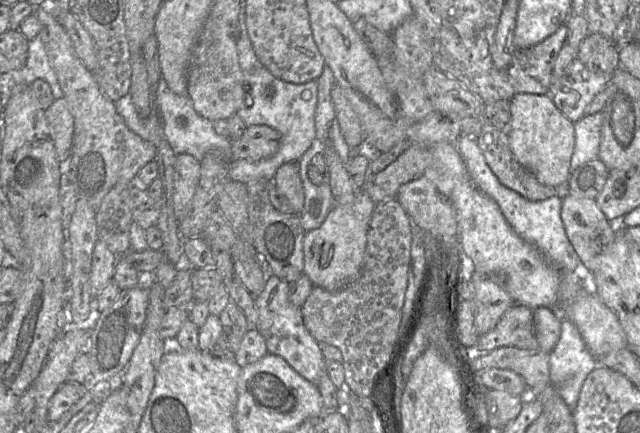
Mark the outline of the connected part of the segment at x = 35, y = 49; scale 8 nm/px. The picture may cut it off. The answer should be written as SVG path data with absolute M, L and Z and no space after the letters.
M39 37L31 39L28 43L26 72L30 79L46 81L51 87L55 100L64 96L57 75L49 62L45 46Z

